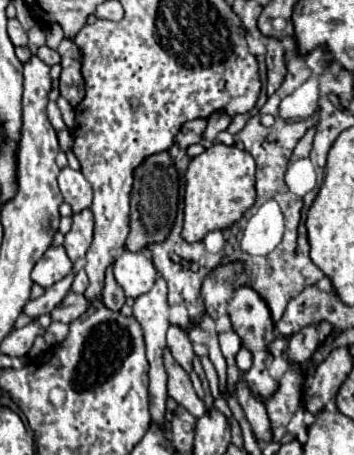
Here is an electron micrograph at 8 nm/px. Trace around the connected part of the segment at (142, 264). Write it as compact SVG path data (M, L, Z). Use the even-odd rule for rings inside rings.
M125 250L113 262L113 272L117 284L123 288L125 296L129 298L137 298L149 292L157 278L157 270L153 262L149 262L143 256L143 252L129 252L129 250Z

